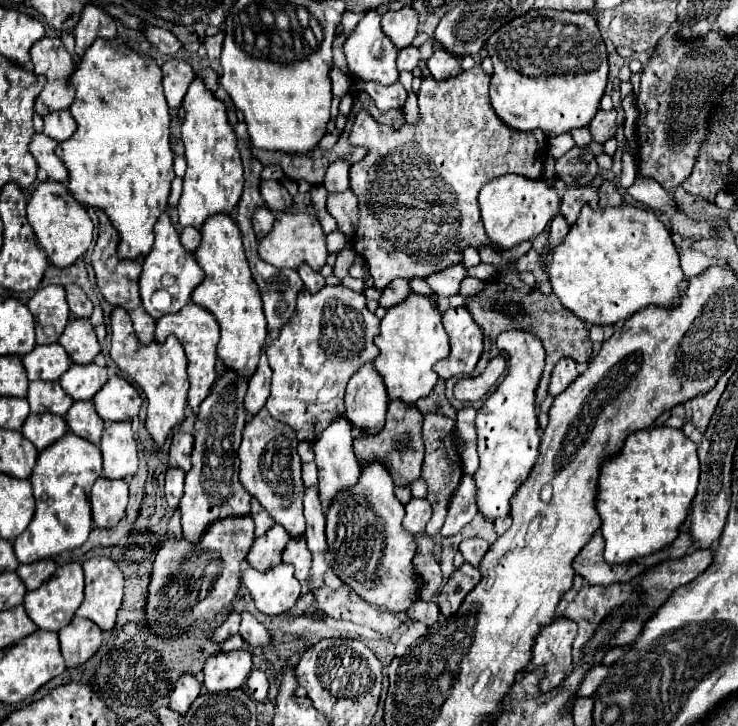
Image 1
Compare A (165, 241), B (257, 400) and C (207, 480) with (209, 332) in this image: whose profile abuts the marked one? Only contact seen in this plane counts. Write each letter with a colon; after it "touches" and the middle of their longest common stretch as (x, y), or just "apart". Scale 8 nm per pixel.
A: touches (173, 313)
B: apart
C: touches (207, 395)

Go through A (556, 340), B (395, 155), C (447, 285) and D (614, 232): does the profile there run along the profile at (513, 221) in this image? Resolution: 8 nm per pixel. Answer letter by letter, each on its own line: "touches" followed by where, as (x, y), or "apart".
A: apart
B: touches (479, 203)
C: apart
D: apart

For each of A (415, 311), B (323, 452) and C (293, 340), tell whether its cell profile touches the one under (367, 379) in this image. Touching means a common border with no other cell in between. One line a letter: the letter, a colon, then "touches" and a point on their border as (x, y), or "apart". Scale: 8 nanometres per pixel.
A: touches (381, 380)
B: touches (348, 421)
C: touches (348, 382)

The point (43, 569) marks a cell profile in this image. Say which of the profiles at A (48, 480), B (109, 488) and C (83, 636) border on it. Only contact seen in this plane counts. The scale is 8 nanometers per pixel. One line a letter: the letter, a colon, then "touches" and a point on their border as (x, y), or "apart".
A: touches (36, 561)
B: apart
C: apart

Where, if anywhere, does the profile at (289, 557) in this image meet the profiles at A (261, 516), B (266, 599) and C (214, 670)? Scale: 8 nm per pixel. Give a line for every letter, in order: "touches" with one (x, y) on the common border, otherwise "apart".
A: apart
B: touches (293, 570)
C: apart

